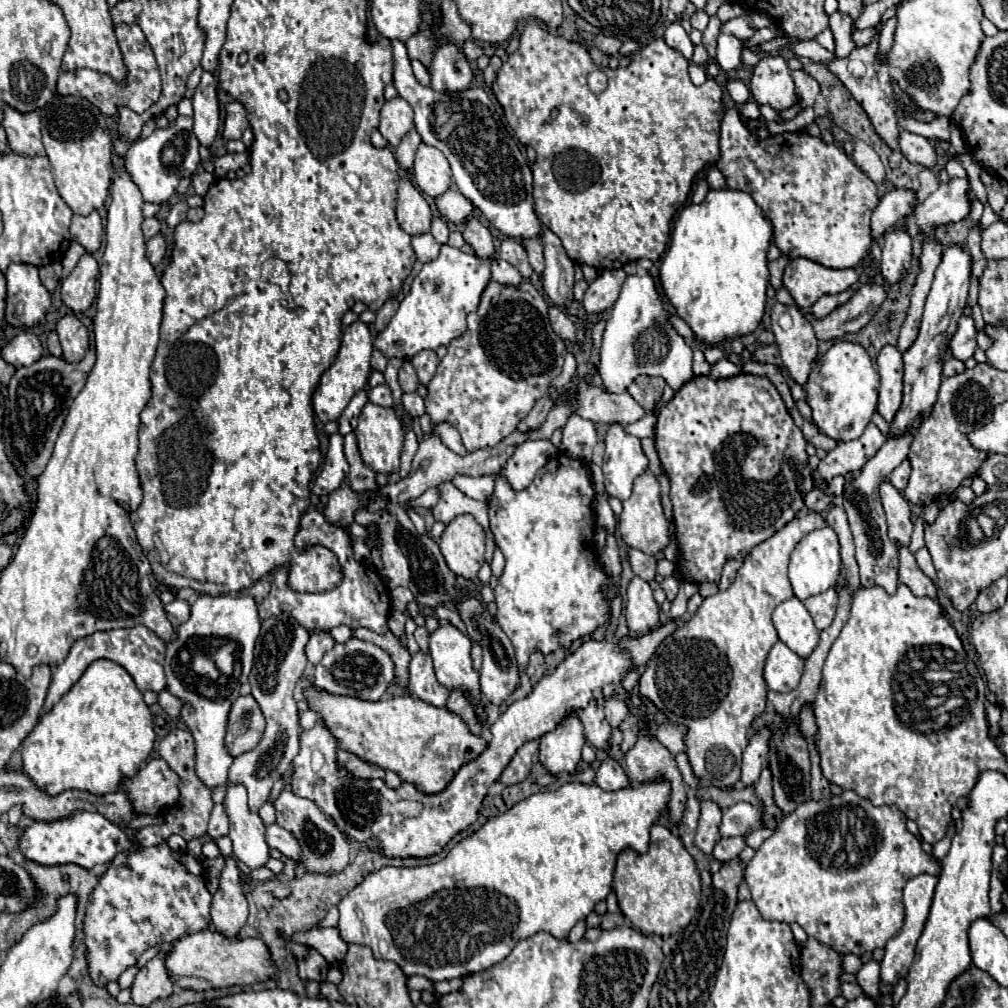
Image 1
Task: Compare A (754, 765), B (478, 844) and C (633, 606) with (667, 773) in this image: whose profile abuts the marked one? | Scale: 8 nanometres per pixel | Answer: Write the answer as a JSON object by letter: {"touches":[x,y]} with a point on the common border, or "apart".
{"A":"apart","B":{"touches":[654,781]},"C":"apart"}

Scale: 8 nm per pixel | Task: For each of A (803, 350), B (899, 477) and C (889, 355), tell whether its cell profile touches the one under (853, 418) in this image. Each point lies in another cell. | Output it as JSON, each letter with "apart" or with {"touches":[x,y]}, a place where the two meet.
{"A":{"touches":[810,372]},"B":"apart","C":{"touches":[879,384]}}

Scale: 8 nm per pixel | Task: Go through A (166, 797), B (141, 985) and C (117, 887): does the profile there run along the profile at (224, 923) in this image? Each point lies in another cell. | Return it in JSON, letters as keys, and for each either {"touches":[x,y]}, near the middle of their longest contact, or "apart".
{"A":"apart","B":"apart","C":{"touches":[210,910]}}

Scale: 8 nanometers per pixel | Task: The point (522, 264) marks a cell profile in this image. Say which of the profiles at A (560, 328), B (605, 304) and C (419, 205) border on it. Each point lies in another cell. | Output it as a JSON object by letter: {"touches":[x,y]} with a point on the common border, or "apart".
{"A":"apart","B":"apart","C":"apart"}

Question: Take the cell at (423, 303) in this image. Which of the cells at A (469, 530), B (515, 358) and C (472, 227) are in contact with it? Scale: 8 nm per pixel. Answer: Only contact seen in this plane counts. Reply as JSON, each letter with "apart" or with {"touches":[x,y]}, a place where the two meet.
{"A":"apart","B":{"touches":[470,313]},"C":{"touches":[481,257]}}

